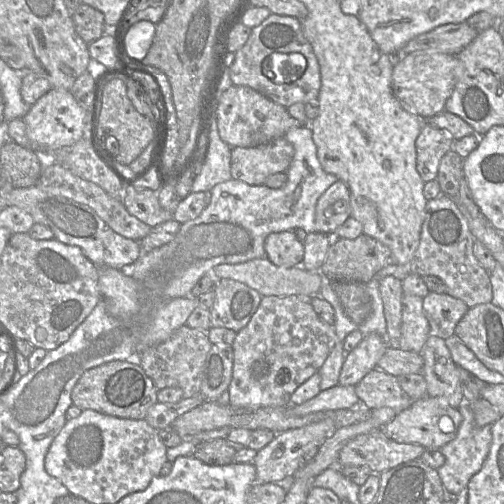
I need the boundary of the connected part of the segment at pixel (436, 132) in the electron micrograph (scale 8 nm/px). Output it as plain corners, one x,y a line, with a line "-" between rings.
427,121
423,122
416,139
416,169
424,182
437,179
440,160
454,142
446,131

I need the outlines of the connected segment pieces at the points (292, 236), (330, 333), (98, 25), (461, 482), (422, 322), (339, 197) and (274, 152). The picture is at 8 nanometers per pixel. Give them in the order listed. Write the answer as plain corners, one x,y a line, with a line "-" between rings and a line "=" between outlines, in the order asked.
294,231
271,233
265,239
264,246
267,257
277,266
294,267
303,264
305,246
=
262,296
261,302
248,322
237,332
232,344
233,374
228,391
230,404
235,408
290,407
294,391
319,371
337,343
334,325
323,321
306,296
=
80,3
71,12
71,18
76,33
86,44
90,44
106,32
110,32
105,25
104,14
87,4
=
467,402
459,407
462,415
462,422
456,437
440,448
445,456
444,464
437,469
444,489
458,495
463,488
467,487
470,479
480,471
488,455
492,440
492,425
478,427
474,421
474,415
=
403,294
402,324
398,348
421,353
429,335
430,326
422,310
423,298
=
338,179
317,202
315,213
317,231
335,235
337,229
350,216
350,190
345,182
=
285,136
256,147
232,148
232,178
249,185
263,185
269,176
286,172
294,154
293,145

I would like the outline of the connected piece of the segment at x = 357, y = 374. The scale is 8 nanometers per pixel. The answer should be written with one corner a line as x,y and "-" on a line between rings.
375,333
365,336
351,352
347,353
338,384
356,386
365,375
376,369
387,347
387,337
385,339

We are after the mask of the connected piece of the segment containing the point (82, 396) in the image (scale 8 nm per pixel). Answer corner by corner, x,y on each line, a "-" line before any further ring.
114,360
84,372
73,388
71,398
81,410
91,409
119,418
140,420
158,402
157,394
158,389
140,364

